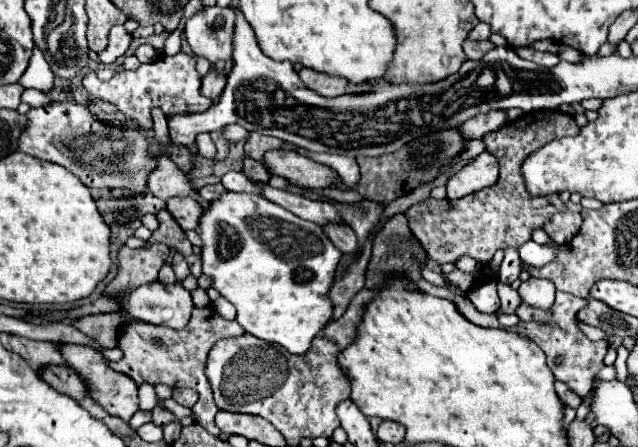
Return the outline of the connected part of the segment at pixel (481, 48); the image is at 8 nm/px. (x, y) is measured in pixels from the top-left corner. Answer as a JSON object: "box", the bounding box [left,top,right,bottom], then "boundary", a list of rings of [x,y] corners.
{"box":[464,39,494,59],"boundary":[[[472,39],[464,41],[464,53],[468,59],[480,59],[490,49],[494,49],[494,45],[490,41],[472,41]]]}

